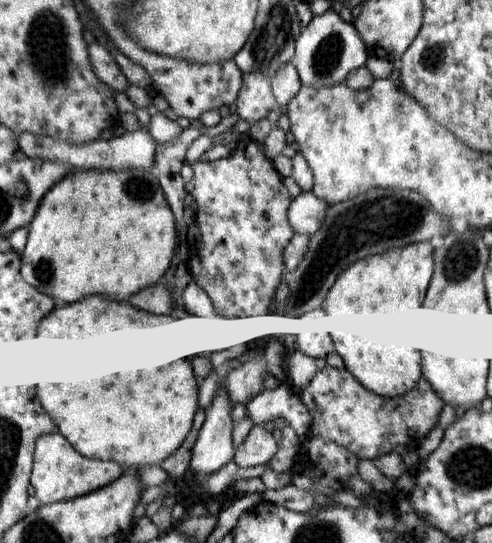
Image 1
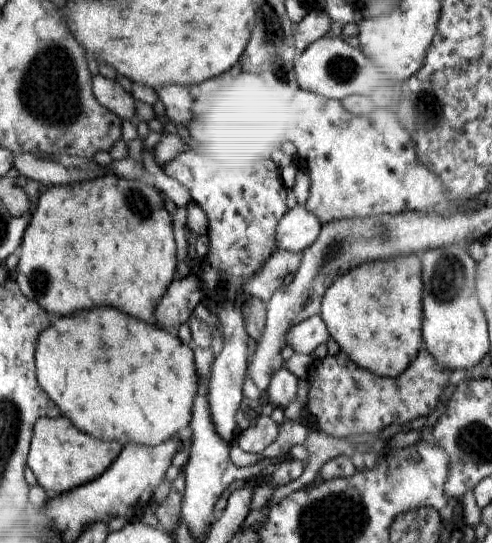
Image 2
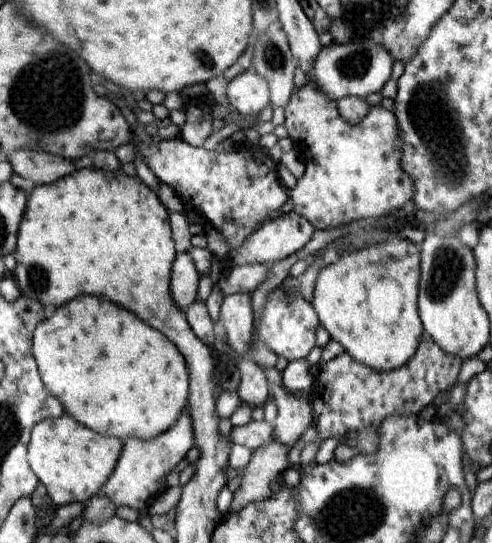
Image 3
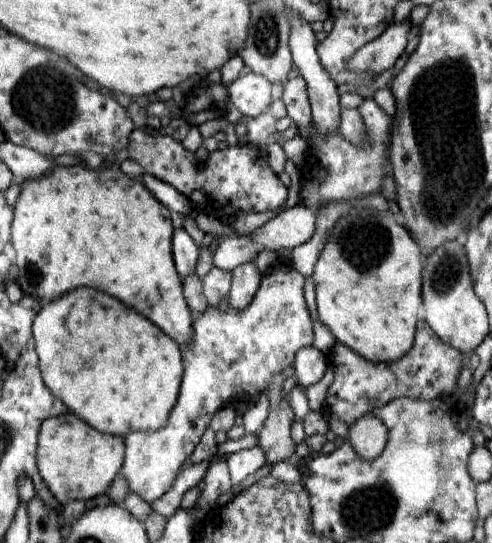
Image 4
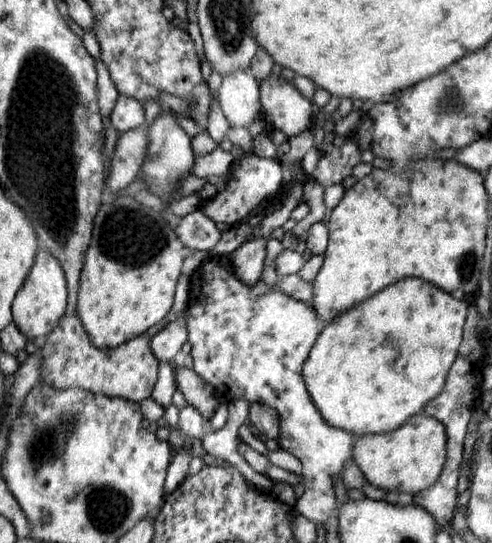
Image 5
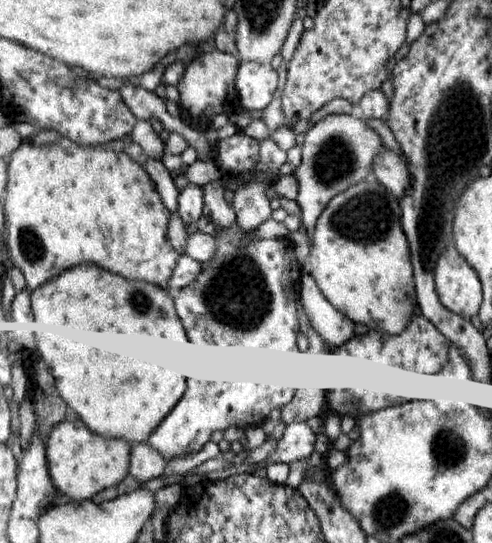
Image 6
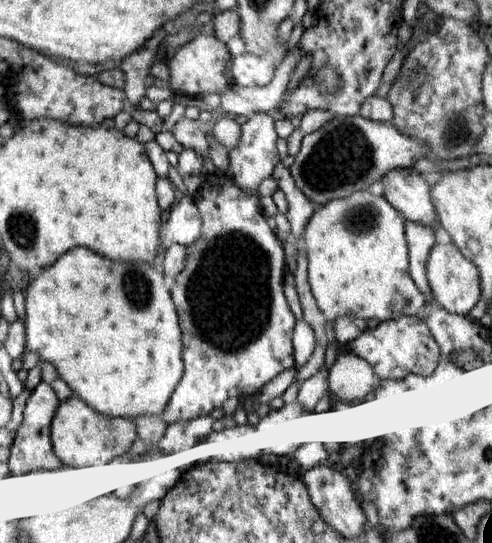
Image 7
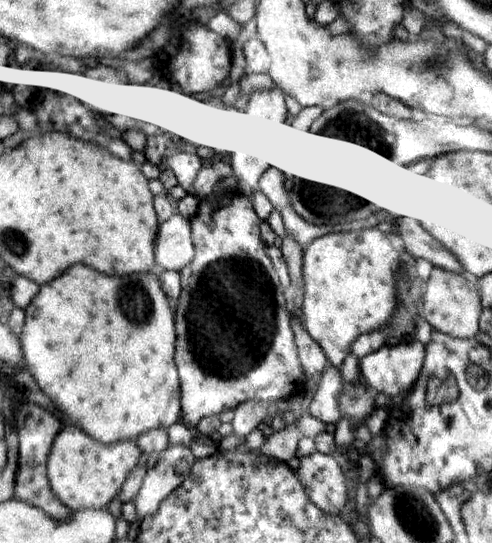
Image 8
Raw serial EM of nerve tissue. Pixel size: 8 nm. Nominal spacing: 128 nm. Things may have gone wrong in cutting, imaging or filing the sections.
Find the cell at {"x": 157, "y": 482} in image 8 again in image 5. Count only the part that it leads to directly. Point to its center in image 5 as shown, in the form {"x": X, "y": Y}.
{"x": 376, "y": 535}

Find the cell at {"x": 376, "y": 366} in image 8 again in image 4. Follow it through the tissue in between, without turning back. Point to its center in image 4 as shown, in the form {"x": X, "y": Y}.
{"x": 433, "y": 369}

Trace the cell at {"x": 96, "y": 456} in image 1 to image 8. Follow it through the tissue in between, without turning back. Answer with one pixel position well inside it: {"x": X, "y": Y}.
{"x": 106, "y": 347}

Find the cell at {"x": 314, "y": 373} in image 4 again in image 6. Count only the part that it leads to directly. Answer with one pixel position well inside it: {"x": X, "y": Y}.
{"x": 336, "y": 330}

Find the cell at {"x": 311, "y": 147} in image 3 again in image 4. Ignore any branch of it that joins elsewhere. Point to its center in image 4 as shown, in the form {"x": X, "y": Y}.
{"x": 345, "y": 172}

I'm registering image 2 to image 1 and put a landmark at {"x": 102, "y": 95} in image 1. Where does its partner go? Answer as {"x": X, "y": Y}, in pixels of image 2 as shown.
{"x": 101, "y": 116}

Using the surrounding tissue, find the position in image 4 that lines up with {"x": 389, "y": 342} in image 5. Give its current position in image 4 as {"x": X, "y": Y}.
{"x": 106, "y": 340}

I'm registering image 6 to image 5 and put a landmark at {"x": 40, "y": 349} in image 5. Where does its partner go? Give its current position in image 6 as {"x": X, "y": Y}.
{"x": 458, "y": 339}

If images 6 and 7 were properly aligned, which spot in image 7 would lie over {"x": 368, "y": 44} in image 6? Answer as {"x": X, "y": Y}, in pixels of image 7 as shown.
{"x": 366, "y": 46}

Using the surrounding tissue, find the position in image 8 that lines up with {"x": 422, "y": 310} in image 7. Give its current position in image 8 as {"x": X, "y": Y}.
{"x": 423, "y": 333}

